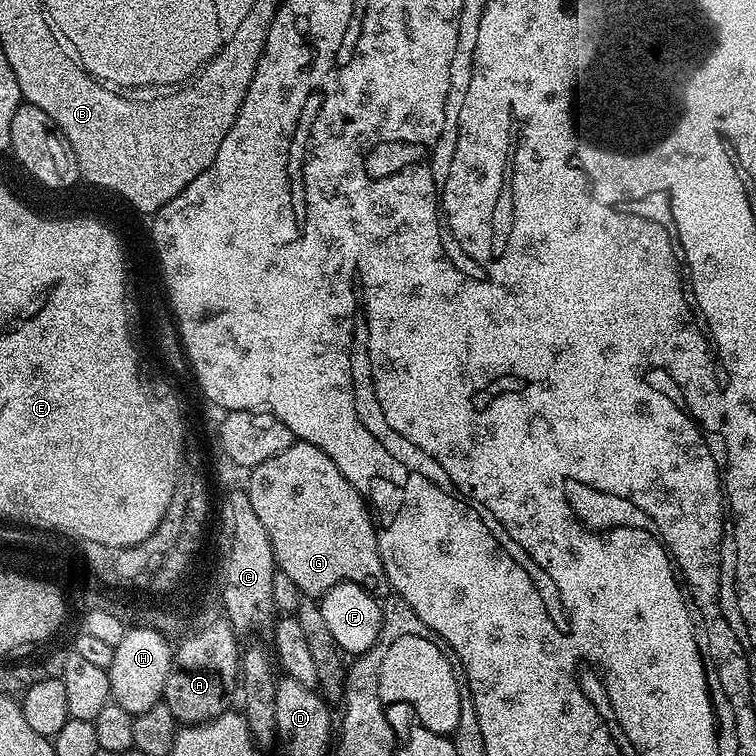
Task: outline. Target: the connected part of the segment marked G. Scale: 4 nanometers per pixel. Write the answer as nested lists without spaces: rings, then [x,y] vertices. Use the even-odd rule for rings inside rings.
[[[293,442],[282,454],[274,454],[274,458],[266,458],[266,462],[251,469],[246,491],[254,514],[258,514],[258,522],[266,526],[277,569],[284,572],[305,597],[320,598],[339,583],[356,583],[377,598],[389,595],[390,585],[378,550],[373,513],[358,489],[346,482],[342,470],[334,466],[321,448]]]

